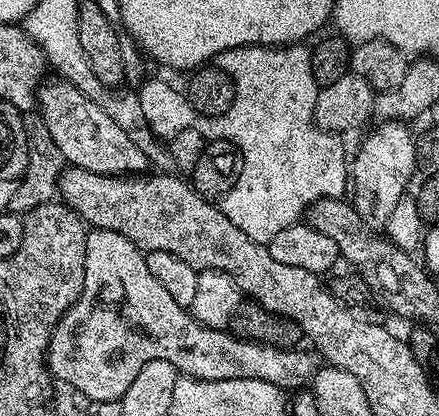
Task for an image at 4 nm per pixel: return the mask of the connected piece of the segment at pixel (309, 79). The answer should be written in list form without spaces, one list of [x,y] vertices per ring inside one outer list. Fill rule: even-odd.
[[[293,44],[291,46],[239,46],[238,48],[230,48],[226,52],[222,52],[214,60],[222,72],[226,72],[234,80],[236,85],[236,99],[234,104],[222,116],[217,118],[201,117],[200,130],[205,134],[205,139],[215,140],[221,138],[227,142],[232,142],[242,152],[244,163],[242,164],[242,176],[238,176],[238,184],[234,184],[234,188],[230,188],[230,192],[226,192],[223,198],[219,199],[218,205],[222,213],[226,216],[226,220],[230,220],[230,224],[242,228],[242,232],[246,232],[246,236],[250,236],[250,240],[267,244],[274,236],[278,236],[282,224],[296,224],[305,217],[309,206],[312,206],[318,200],[323,198],[340,198],[341,195],[349,189],[350,186],[350,162],[344,158],[344,146],[340,143],[341,139],[337,135],[332,134],[328,130],[323,130],[316,123],[314,116],[314,104],[318,104],[318,96],[320,95],[320,86],[314,80],[314,68],[312,67],[312,51],[307,45]]]

